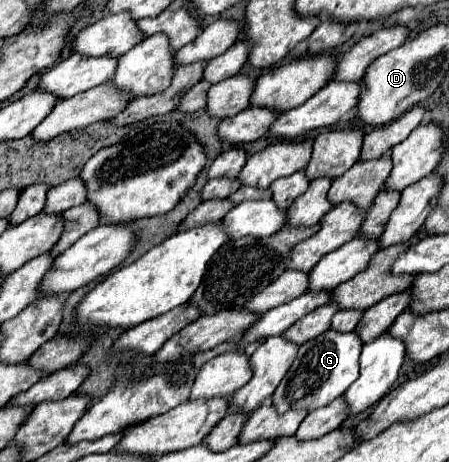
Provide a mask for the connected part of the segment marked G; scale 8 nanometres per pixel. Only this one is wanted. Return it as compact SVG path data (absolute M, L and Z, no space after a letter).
M331 329L321 333L317 339L303 343L285 379L273 393L273 407L277 413L285 413L289 409L315 411L341 397L345 389L359 377L361 347L363 343L357 333L337 333Z

